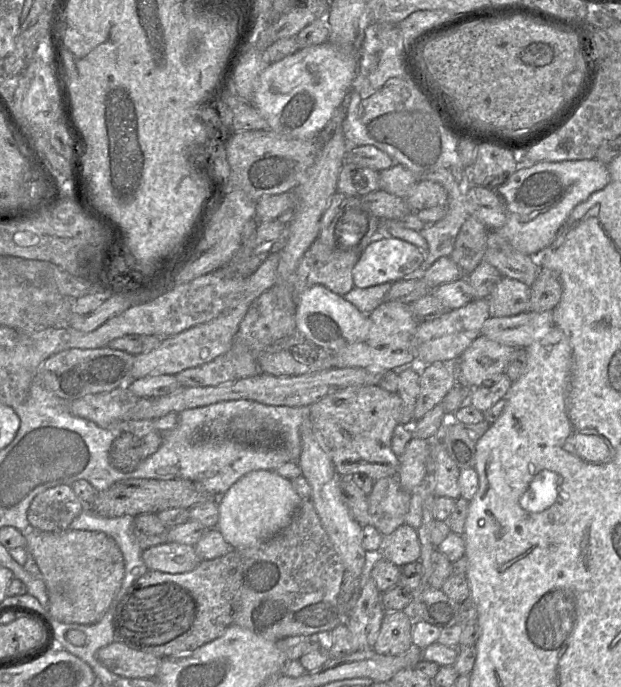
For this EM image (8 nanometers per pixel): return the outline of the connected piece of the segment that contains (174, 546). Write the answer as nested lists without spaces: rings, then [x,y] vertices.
[[[167,542],[146,548],[142,558],[148,570],[169,574],[192,571],[202,561],[195,546]]]

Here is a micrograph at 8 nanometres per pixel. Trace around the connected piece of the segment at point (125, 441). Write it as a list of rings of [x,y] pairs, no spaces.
[[[120,432],[111,444],[108,459],[110,465],[119,471],[134,470],[144,460],[142,439],[129,432]]]

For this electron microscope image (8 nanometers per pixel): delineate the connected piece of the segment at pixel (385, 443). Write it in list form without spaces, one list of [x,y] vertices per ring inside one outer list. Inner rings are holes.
[[[379,385],[353,386],[331,392],[310,405],[306,411],[319,445],[340,476],[349,479],[354,474],[365,474],[377,481],[397,474],[399,458],[391,447],[394,429],[400,424],[402,415],[402,400],[397,393],[384,390]]]

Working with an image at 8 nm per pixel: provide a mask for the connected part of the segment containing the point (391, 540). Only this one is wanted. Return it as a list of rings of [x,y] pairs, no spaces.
[[[404,523],[384,538],[380,556],[402,567],[420,559],[421,547],[417,531]]]

